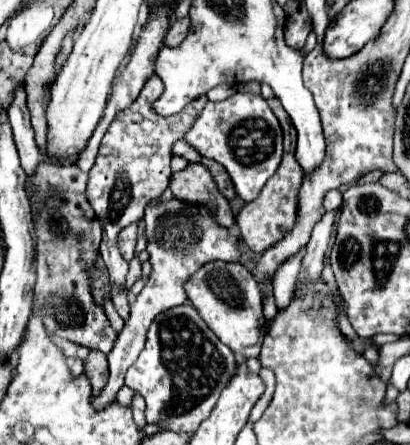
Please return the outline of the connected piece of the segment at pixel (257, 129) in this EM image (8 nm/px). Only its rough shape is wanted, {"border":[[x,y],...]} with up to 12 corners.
{"border":[[262,95],[206,103],[184,141],[250,203],[282,129]]}

